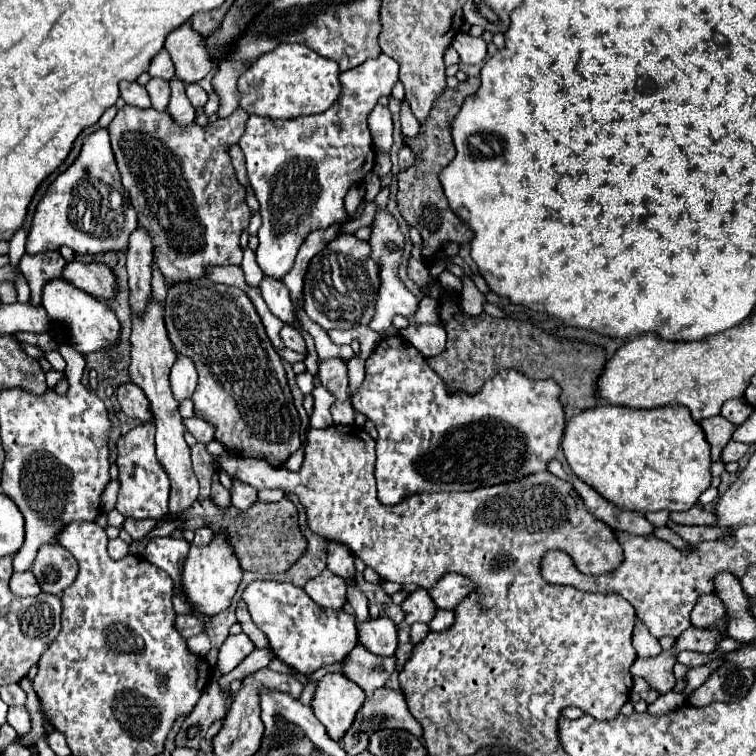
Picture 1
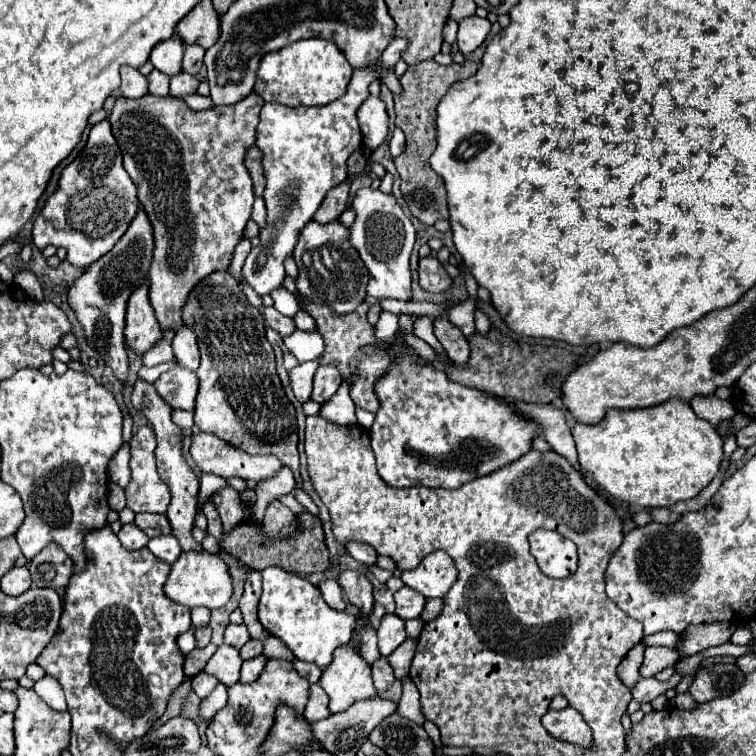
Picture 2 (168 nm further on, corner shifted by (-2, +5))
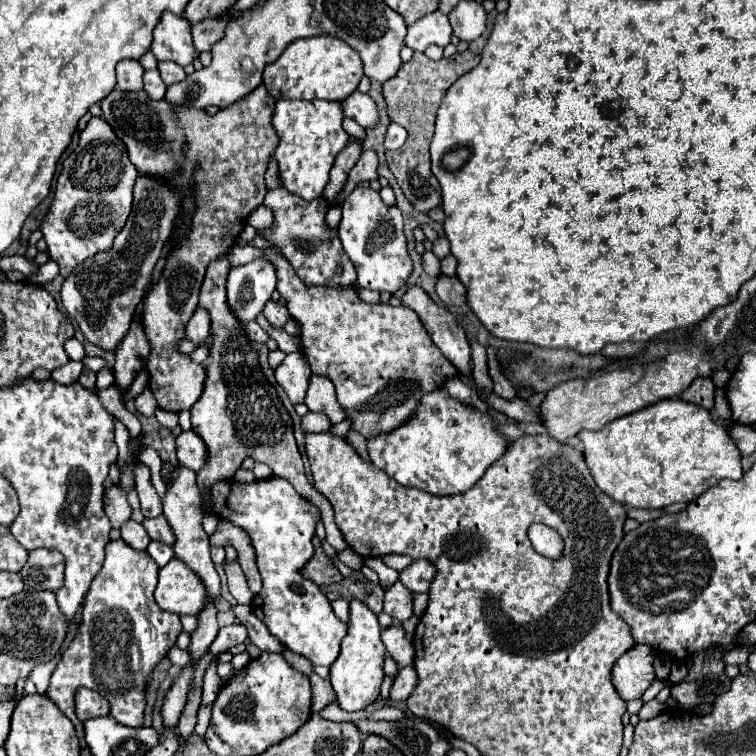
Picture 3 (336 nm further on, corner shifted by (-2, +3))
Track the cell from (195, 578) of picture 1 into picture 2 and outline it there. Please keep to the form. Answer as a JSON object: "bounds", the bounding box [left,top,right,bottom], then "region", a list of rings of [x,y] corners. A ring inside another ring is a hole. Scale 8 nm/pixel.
{"bounds":[165,550,233,610],"region":[[[205,550],[201,552],[183,552],[177,562],[171,564],[171,574],[165,584],[165,594],[183,606],[195,608],[195,606],[205,606],[209,610],[223,608],[229,598],[233,596],[233,578],[229,574],[227,564],[219,558],[219,554],[209,554]]]}

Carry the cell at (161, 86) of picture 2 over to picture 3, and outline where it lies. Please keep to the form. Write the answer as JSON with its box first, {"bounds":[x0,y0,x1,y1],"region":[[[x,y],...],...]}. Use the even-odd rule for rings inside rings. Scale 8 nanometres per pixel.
{"bounds":[143,70,167,100],"region":[[[145,70],[145,74],[143,74],[143,90],[149,94],[151,100],[161,100],[165,96],[167,86],[163,84],[161,76],[155,70]]]}

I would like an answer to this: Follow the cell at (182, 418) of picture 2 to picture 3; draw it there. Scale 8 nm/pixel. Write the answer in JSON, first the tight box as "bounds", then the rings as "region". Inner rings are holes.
{"bounds":[155,408,177,430],"region":[[[157,408],[157,410],[155,410],[155,418],[159,420],[161,426],[165,426],[165,428],[169,428],[169,430],[177,426],[177,414],[175,414],[175,412],[167,412],[167,410]]]}

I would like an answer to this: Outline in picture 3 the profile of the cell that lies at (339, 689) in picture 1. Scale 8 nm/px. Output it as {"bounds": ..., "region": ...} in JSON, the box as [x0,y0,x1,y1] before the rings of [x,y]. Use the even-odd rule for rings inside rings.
{"bounds":[331,600,387,712],"region":[[[351,600],[351,618],[349,618],[349,630],[347,636],[341,642],[341,654],[331,666],[331,684],[337,694],[337,702],[347,712],[363,710],[365,706],[373,704],[379,698],[381,684],[385,678],[383,672],[383,660],[387,656],[387,650],[379,638],[381,626],[377,622],[377,616],[369,612],[363,604],[357,604]]]}

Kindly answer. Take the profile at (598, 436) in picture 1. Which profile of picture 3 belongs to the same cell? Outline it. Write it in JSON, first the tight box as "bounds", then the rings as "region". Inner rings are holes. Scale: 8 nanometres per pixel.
{"bounds":[577,398,741,508],"region":[[[665,398],[659,400],[639,412],[621,416],[601,430],[581,430],[577,434],[583,442],[585,462],[593,472],[597,486],[617,500],[619,504],[633,506],[633,508],[663,508],[673,502],[691,502],[705,488],[711,488],[723,478],[741,480],[741,452],[731,440],[725,426],[713,422],[711,414],[705,408],[699,408],[691,402],[681,402],[679,398]]]}

